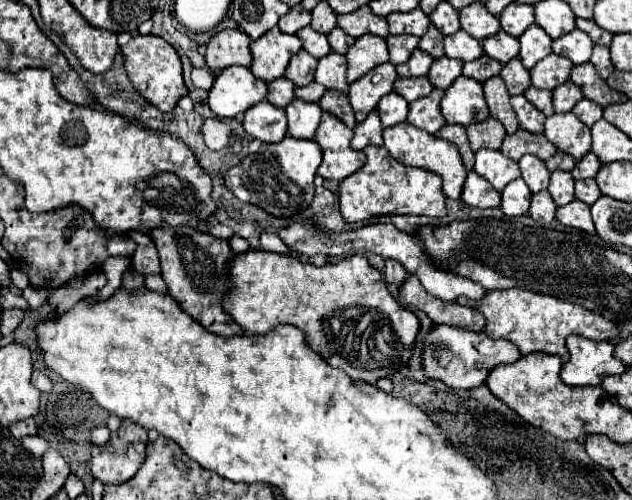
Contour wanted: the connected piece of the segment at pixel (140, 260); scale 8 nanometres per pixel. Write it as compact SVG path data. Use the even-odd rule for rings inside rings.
M129 232L129 238L133 238L137 242L137 250L131 260L133 268L141 274L151 274L151 272L159 274L159 258L157 258L153 240L143 232Z

